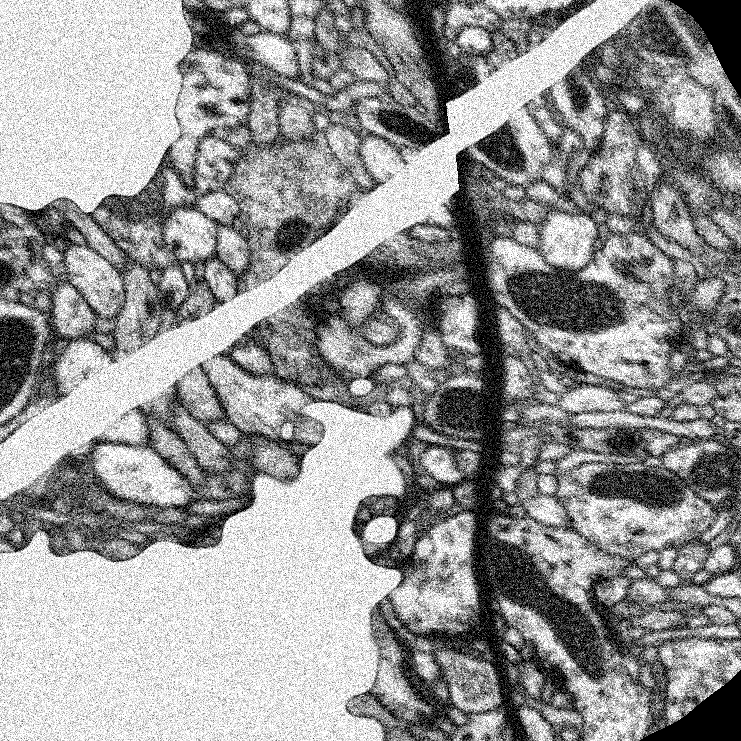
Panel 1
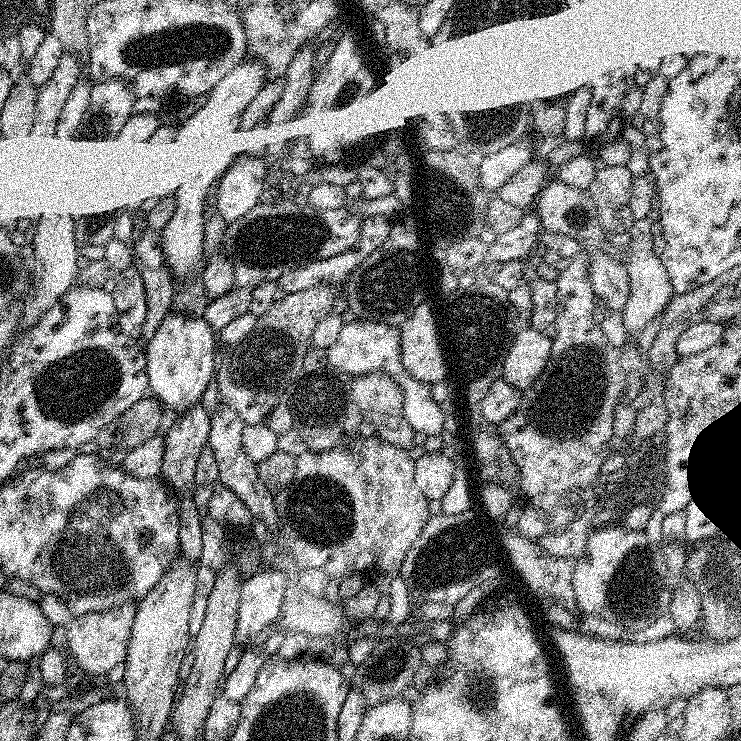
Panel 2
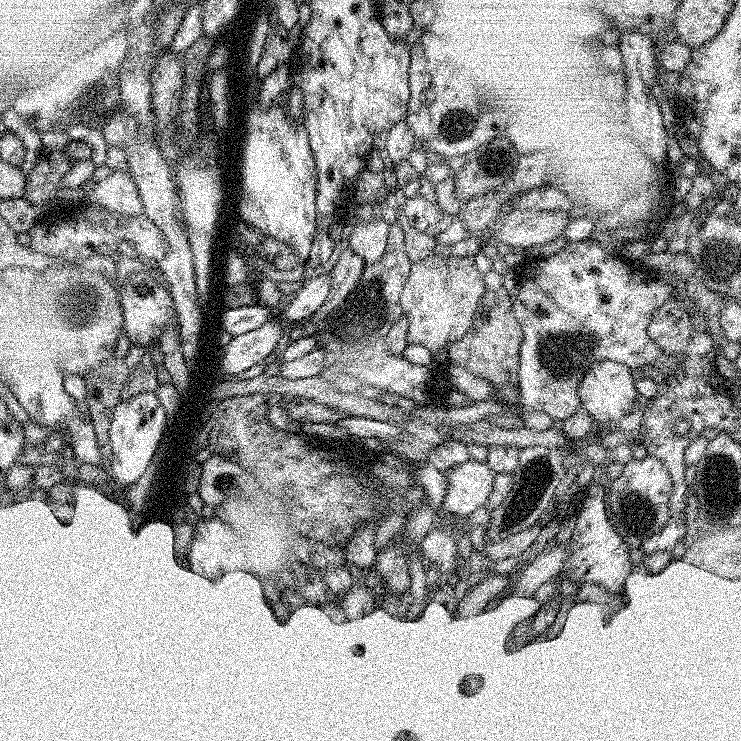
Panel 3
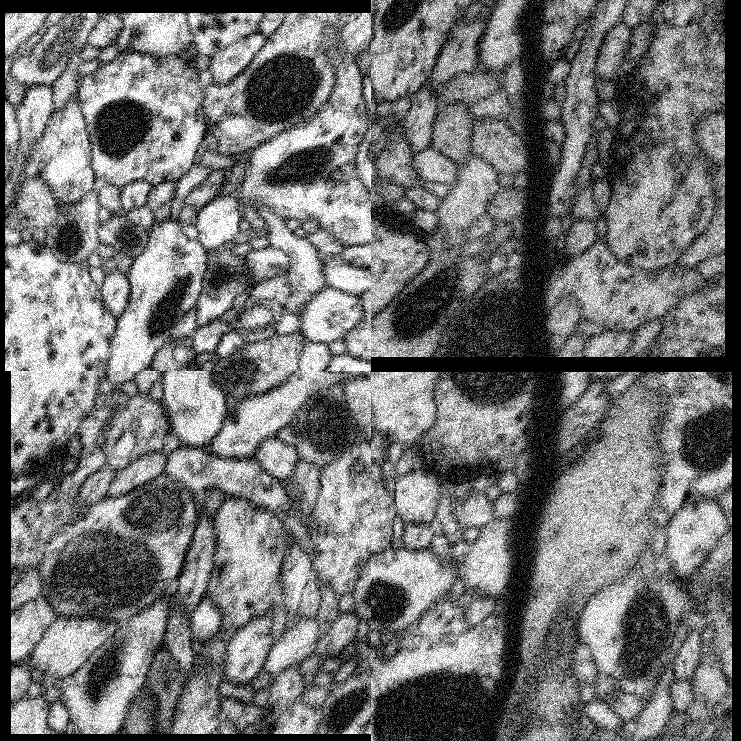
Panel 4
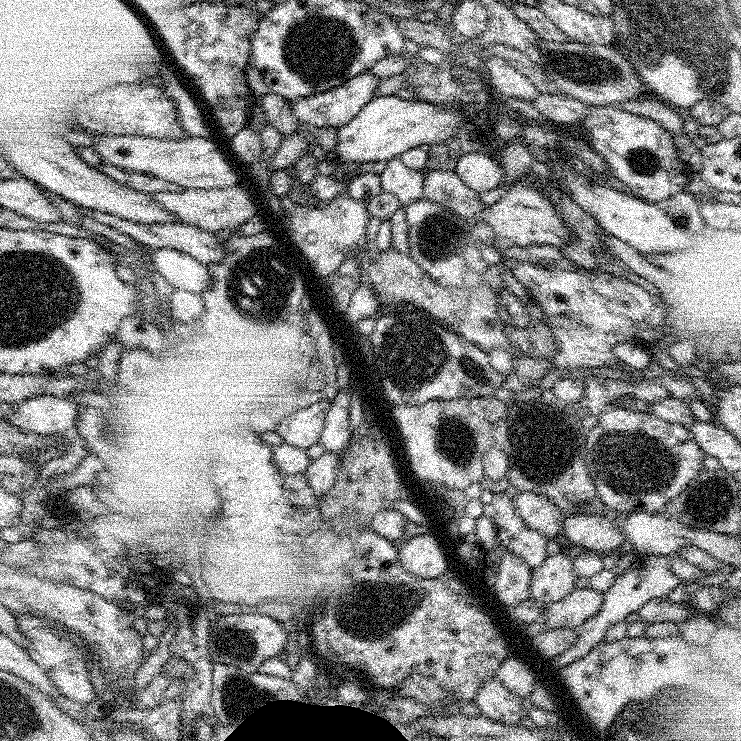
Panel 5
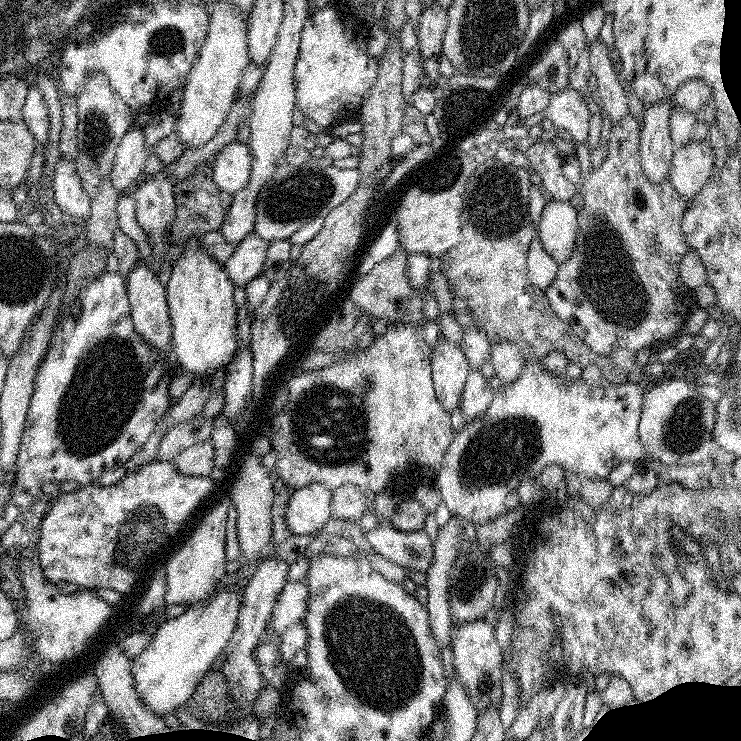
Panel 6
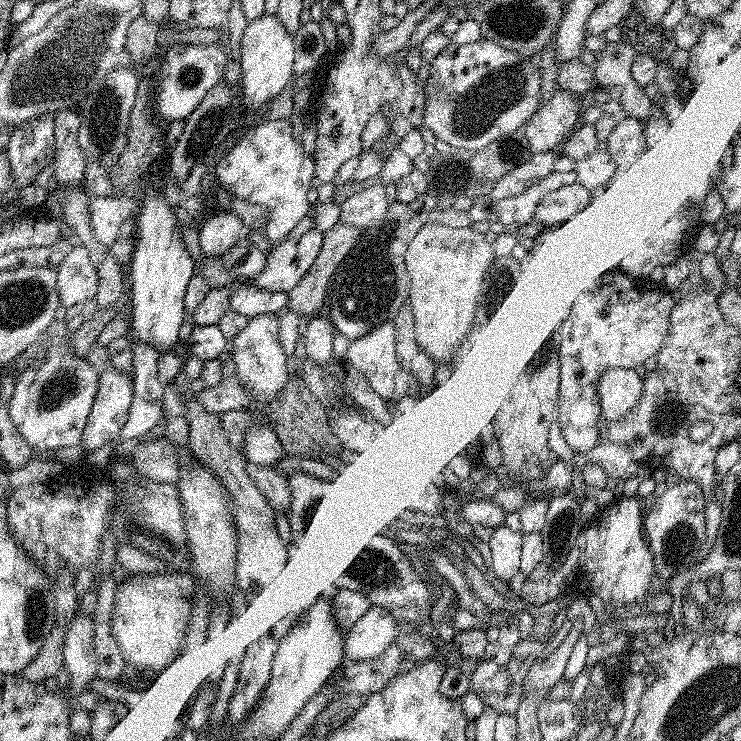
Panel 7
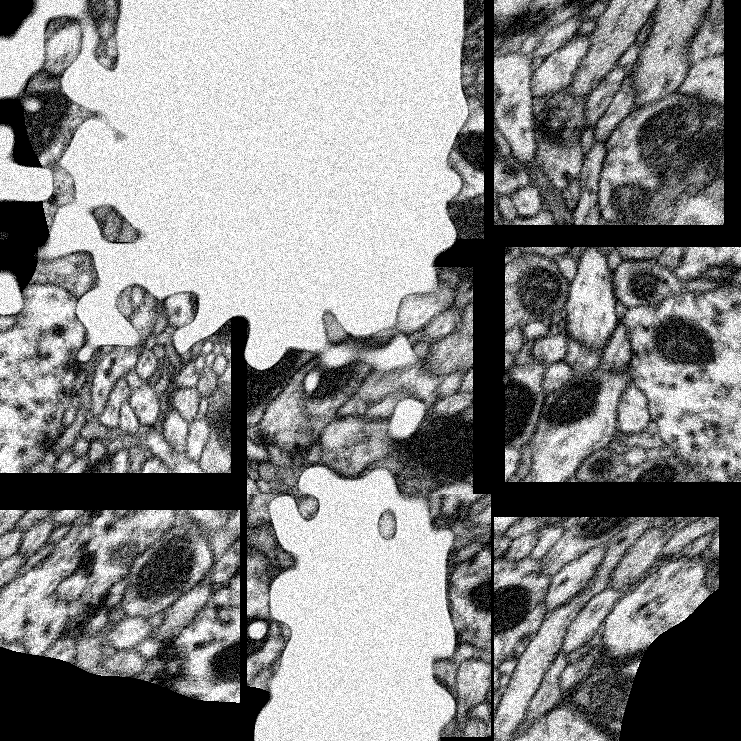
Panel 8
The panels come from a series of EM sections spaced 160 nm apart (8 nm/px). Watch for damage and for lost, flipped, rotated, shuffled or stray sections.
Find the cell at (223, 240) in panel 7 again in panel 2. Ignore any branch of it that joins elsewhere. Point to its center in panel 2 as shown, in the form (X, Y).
(239, 193)

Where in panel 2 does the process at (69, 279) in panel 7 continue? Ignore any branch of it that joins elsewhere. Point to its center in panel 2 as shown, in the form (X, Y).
(70, 115)

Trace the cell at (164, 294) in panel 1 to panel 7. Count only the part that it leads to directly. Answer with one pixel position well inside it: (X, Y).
(265, 553)

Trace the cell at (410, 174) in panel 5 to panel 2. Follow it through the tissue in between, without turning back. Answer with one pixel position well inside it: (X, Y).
(222, 311)

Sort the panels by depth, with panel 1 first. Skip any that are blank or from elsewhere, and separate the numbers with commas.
1, 3, 7, 5, 6, 2, 8, 4

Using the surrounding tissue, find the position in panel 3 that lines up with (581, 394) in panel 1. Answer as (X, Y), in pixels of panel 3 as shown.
(506, 242)

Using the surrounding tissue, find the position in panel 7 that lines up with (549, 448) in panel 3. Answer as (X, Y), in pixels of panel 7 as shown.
(573, 494)

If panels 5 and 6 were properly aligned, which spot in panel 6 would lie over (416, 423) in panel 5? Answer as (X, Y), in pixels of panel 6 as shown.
(423, 199)

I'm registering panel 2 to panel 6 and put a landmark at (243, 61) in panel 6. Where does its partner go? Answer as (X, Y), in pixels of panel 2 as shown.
(283, 70)

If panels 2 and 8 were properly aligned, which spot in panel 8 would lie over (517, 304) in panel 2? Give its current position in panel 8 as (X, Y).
(188, 312)

